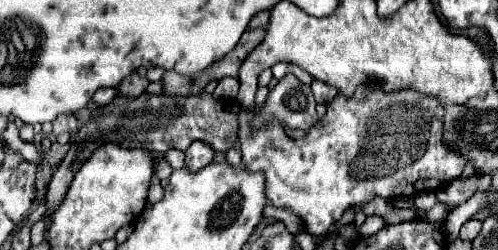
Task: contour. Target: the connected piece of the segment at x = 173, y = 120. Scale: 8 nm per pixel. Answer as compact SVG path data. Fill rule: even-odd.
M209 93L191 95L191 97L167 97L167 95L139 95L135 99L119 97L105 107L97 107L89 123L85 123L71 141L71 149L67 151L65 159L57 167L49 187L47 187L47 211L45 221L59 209L63 197L69 191L69 183L73 181L75 173L81 165L91 157L95 149L105 143L119 145L123 149L145 149L165 153L169 149L185 151L193 141L205 141L215 151L225 153L233 145L237 145L237 131L239 131L239 111L241 105L235 99L215 99Z

